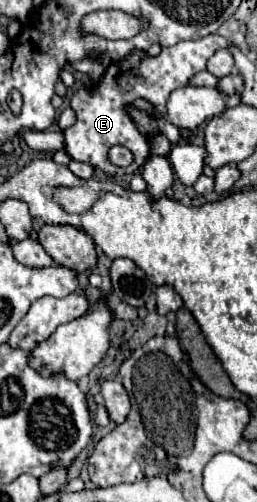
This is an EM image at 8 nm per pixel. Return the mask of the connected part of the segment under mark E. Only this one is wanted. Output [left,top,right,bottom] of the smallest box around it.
[64,34,228,176]

